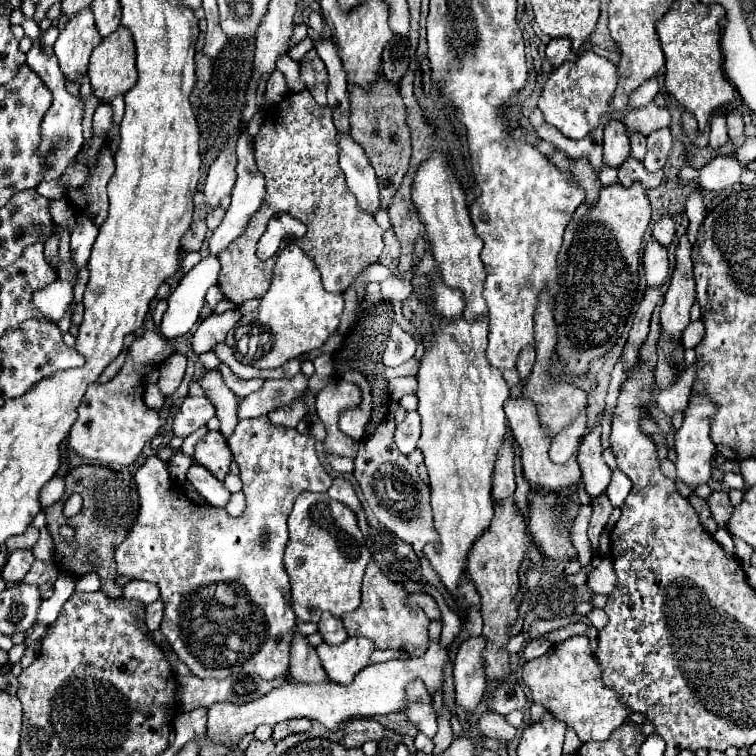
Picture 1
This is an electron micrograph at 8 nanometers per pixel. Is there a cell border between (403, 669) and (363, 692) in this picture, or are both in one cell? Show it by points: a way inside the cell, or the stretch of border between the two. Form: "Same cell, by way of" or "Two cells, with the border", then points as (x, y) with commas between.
Same cell, by way of (379, 677)

